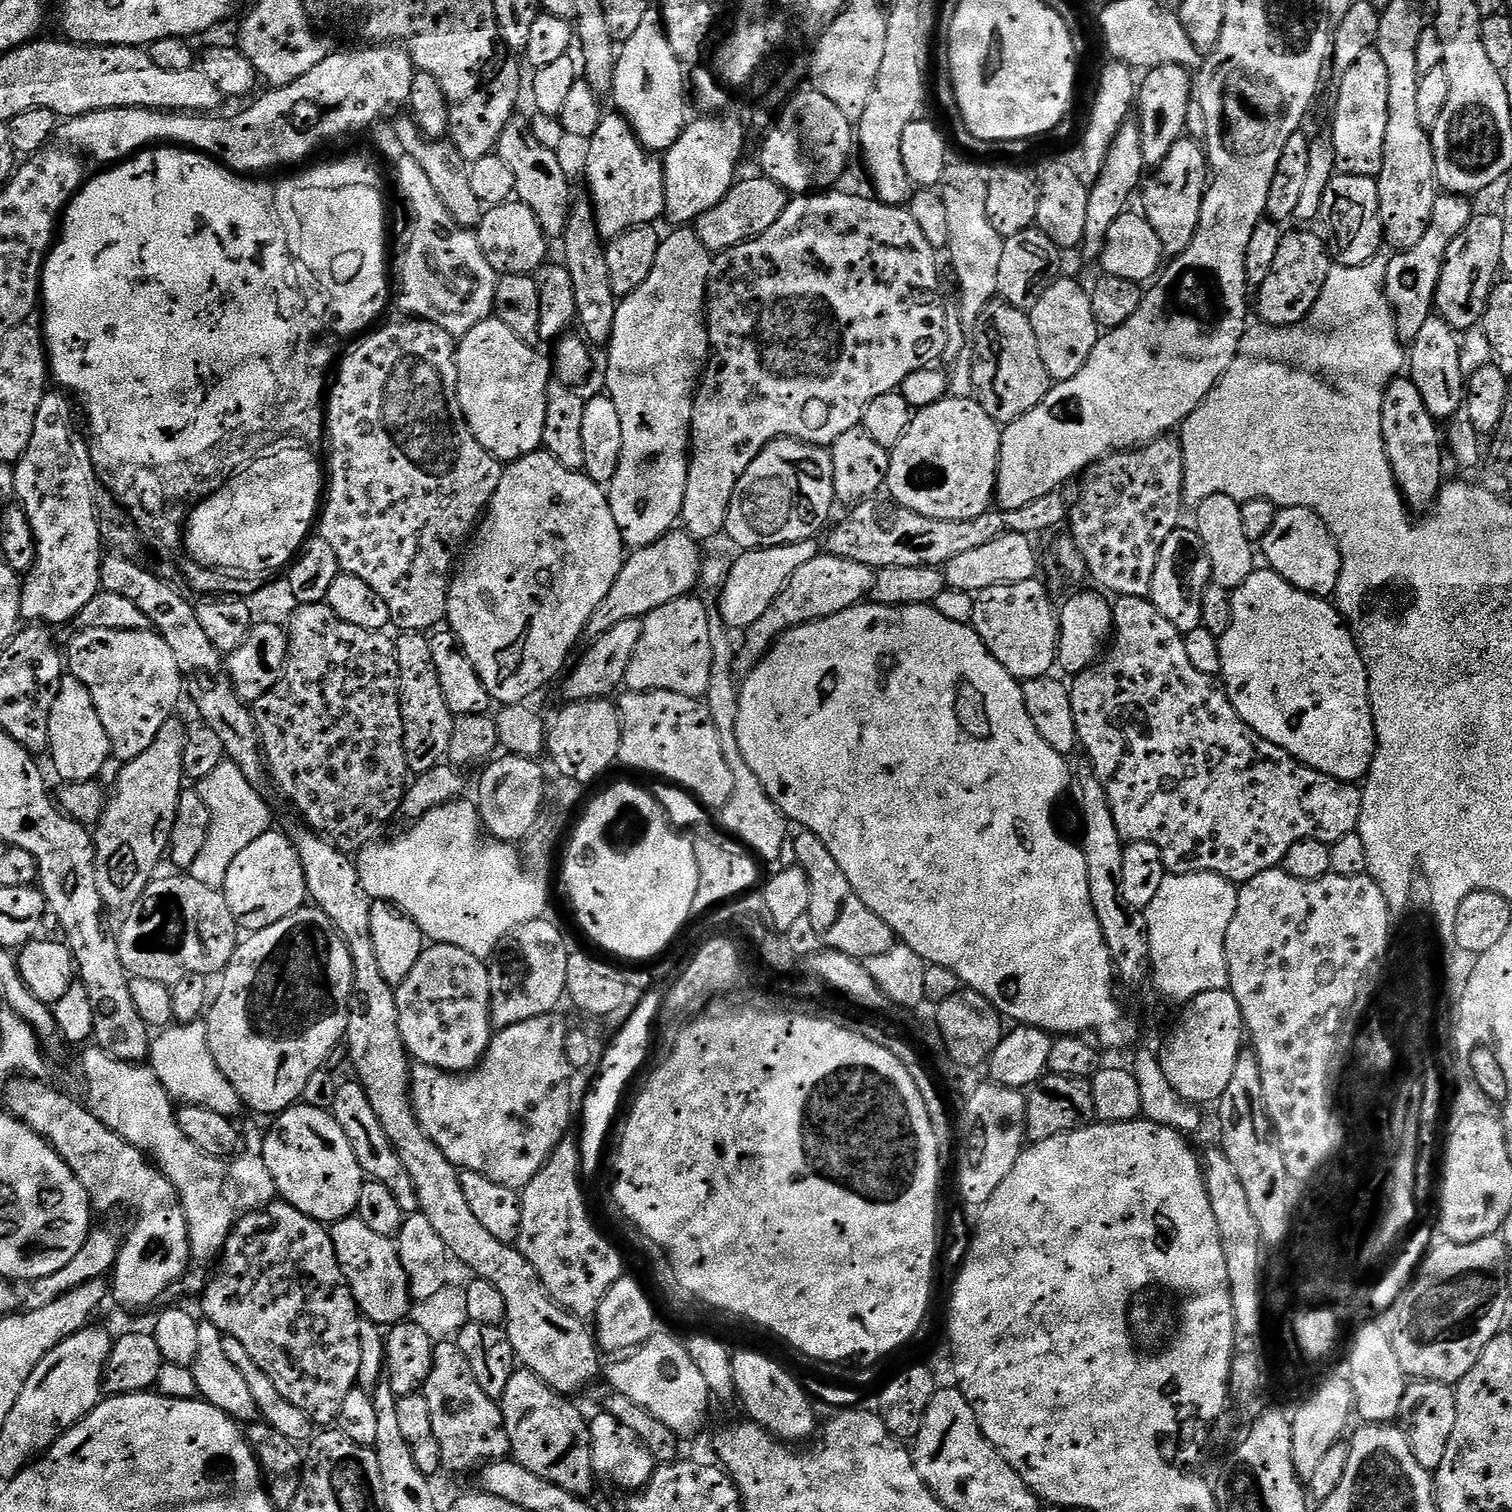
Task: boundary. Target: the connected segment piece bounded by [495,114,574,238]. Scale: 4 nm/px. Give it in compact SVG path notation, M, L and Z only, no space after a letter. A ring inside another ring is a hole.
M517 114L502 132L502 138L496 144L495 155L510 166L516 175L516 190L519 203L530 206L534 210L534 218L538 218L538 226L542 226L545 236L549 238L563 237L566 222L570 218L570 210L574 193L572 184L568 181L568 172L559 160L557 149L542 146L538 138L534 138L531 119L526 115Z

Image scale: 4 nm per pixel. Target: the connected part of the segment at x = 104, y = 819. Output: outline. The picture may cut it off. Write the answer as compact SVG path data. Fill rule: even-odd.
M173 718L166 722L166 726L162 726L162 730L158 730L158 738L154 738L154 742L150 742L150 750L142 750L142 754L138 754L138 758L127 761L123 765L124 768L120 772L120 777L116 780L116 789L111 789L110 795L107 797L104 805L104 812L100 815L100 823L95 825L94 839L96 842L96 877L98 878L98 890L102 894L105 905L109 909L121 908L121 910L127 909L131 904L136 901L141 894L146 890L146 886L151 884L154 877L157 875L156 867L160 864L160 859L165 859L168 850L168 839L172 833L172 827L174 826L174 818L178 814L178 802L180 801L181 792L186 788L186 777L184 775L184 763L182 762L182 754L184 753L184 747L186 746L186 728L182 723L178 722L179 719Z

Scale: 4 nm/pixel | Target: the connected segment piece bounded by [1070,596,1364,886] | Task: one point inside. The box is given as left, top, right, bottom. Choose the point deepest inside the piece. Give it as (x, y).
(1182, 770)

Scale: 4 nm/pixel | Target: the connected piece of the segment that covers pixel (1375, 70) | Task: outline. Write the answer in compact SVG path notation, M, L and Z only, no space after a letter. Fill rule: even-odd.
M1375 46L1359 55L1354 66L1339 79L1336 109L1332 112L1330 141L1336 155L1336 172L1342 176L1377 177L1386 146L1386 121L1390 118L1390 77Z

